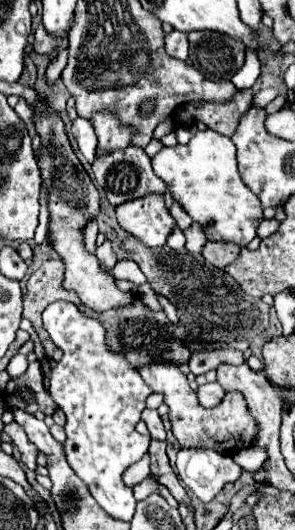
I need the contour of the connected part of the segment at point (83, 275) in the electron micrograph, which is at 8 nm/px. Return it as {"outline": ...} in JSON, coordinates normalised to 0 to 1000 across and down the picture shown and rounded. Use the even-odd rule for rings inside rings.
{"outline":[[[125,175],[125,191],[139,191],[153,198],[153,206],[139,213],[112,213],[112,236],[119,247],[139,262],[139,289],[125,300],[125,311],[139,319],[139,338],[146,338],[146,353],[159,357],[166,379],[166,436],[159,436],[159,455],[173,462],[173,470],[214,489],[220,496],[220,530],[214,542],[220,545],[247,545],[268,553],[275,568],[308,579],[315,587],[363,587],[376,579],[397,575],[424,575],[444,568],[444,553],[417,553],[390,542],[390,526],[376,515],[349,511],[329,485],[315,477],[302,477],[288,470],[281,458],[281,432],[302,417],[315,417],[336,398],[342,398],[342,375],[336,364],[308,342],[308,334],[295,330],[295,323],[281,319],[281,311],[268,308],[268,300],[254,296],[227,251],[220,251],[220,236],[207,217],[173,202],[173,187],[146,187]]]}

